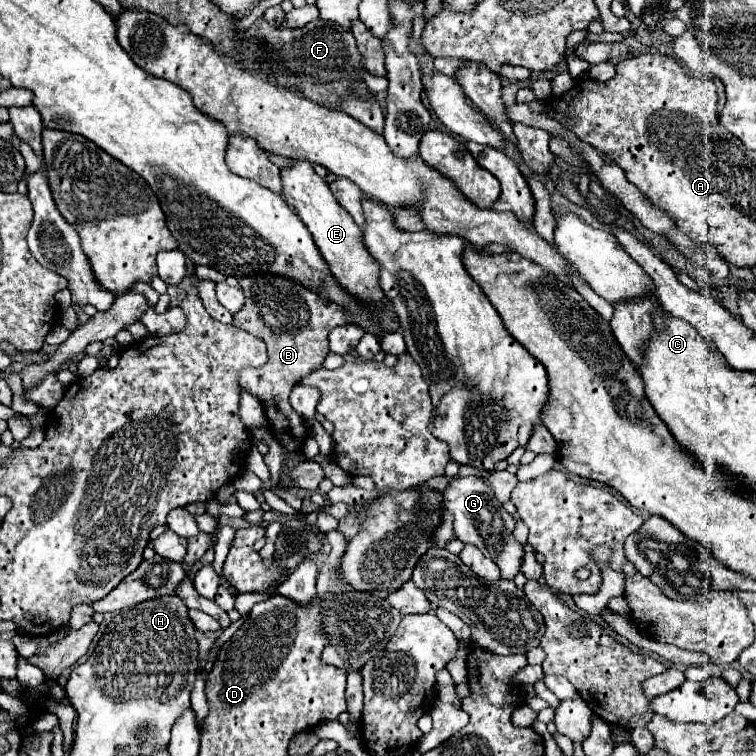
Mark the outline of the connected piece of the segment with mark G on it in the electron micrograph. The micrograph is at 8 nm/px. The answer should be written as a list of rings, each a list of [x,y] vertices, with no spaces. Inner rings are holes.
[[[464,476],[464,478],[452,480],[448,484],[448,488],[444,490],[444,506],[454,516],[454,534],[456,534],[456,538],[462,540],[464,544],[478,546],[488,558],[492,558],[496,562],[496,566],[502,572],[502,578],[512,580],[520,570],[524,552],[512,536],[514,518],[504,510],[502,502],[496,500],[494,490],[484,482],[484,478]]]

